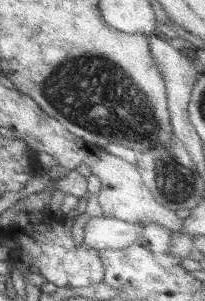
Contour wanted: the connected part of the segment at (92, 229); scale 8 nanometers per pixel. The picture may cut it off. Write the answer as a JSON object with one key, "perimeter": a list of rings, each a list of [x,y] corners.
{"perimeter":[[[90,217],[84,226],[87,247],[97,251],[127,250],[143,236],[142,225],[125,222],[118,218]]]}

